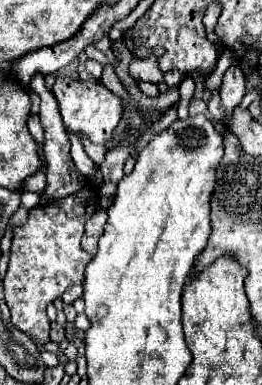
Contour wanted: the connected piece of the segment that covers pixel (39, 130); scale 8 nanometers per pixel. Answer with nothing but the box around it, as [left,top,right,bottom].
[29,116,45,144]

